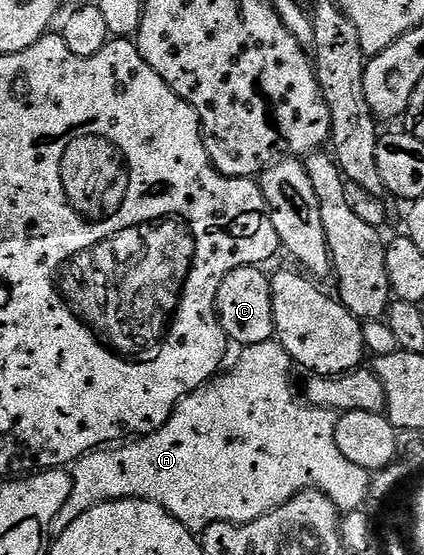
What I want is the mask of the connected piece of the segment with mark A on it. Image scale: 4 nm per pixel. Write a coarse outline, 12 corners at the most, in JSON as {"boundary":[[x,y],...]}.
{"boundary":[[275,339],[157,433],[70,469],[60,537],[127,497],[197,535],[307,489],[345,515],[373,474],[300,402]]}

